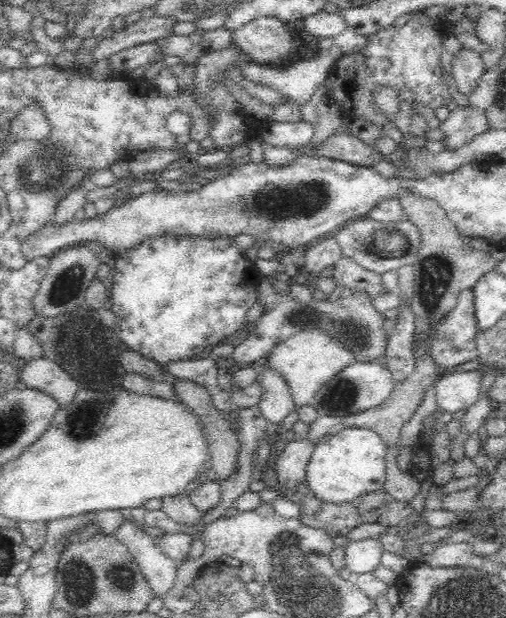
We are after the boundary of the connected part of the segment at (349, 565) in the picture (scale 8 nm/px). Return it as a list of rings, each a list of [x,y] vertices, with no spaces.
[[[372,539],[350,541],[344,548],[344,574],[353,576],[373,572],[379,567],[382,551]]]

